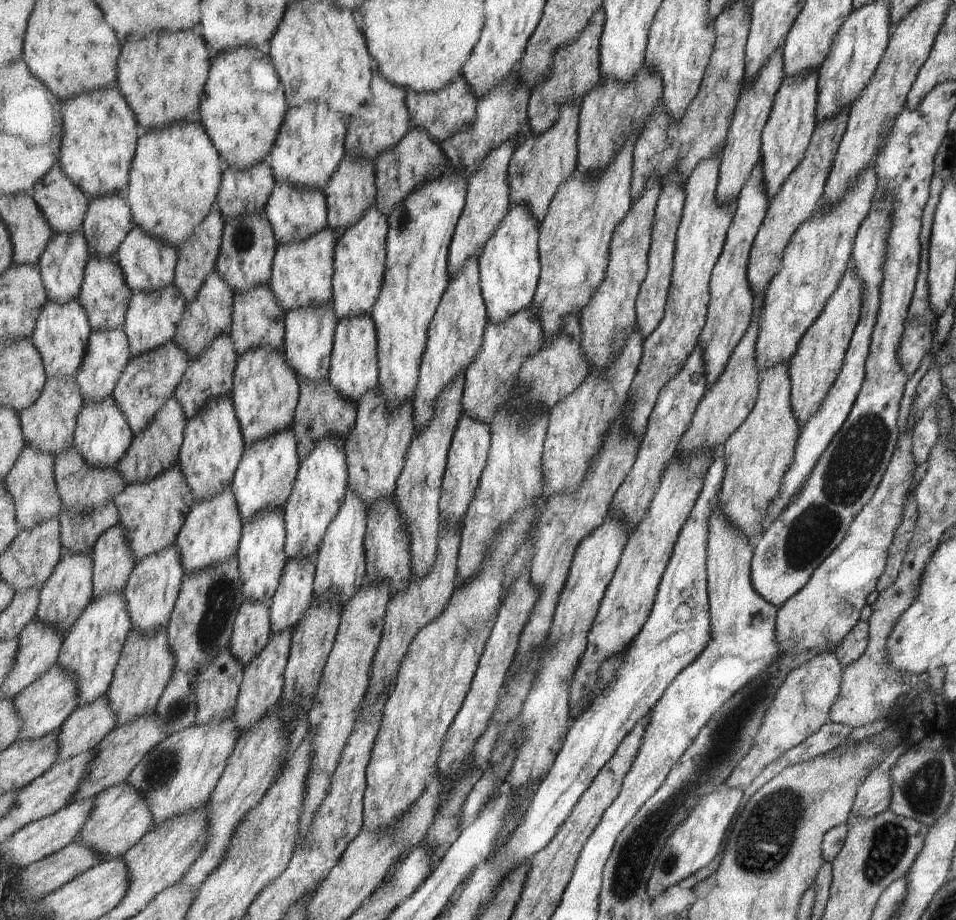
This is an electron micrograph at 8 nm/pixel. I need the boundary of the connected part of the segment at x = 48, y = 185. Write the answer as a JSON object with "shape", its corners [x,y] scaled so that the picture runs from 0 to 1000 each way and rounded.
{"shape":[[[63,176],[37,200],[32,212],[49,236],[58,255],[66,252],[74,254],[86,249],[94,215],[76,200]]]}

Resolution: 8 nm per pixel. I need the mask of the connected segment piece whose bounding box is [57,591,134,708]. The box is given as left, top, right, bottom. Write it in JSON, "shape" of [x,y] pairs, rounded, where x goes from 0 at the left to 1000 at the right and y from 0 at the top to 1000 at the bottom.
{"shape":[[[114,642],[104,651],[98,651],[71,686],[60,721],[65,726],[72,727],[82,739],[84,746],[82,770],[96,764],[115,750],[139,680],[131,643]]]}

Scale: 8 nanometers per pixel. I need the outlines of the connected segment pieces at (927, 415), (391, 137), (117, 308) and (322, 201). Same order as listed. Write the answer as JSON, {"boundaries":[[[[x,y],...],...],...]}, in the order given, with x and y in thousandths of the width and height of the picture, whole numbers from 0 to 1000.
{"boundaries":[[[[969,445],[958,457],[953,472],[952,498],[957,507],[965,503],[980,478],[981,462],[977,445]]],[[[392,73],[389,87],[392,109],[388,113],[382,113],[373,126],[364,130],[362,168],[367,172],[384,172],[393,176],[403,165],[411,163],[430,140],[430,124],[426,117],[426,99],[422,93],[409,91],[395,73]]],[[[120,277],[117,280],[114,278],[93,278],[89,295],[89,304],[87,305],[86,316],[82,322],[83,328],[87,330],[87,335],[91,337],[91,343],[95,351],[95,357],[98,360],[104,359],[130,359],[132,351],[133,336],[137,328],[137,323],[140,317],[133,311],[131,300],[129,300],[129,291],[124,289]]],[[[291,198],[278,226],[279,239],[288,252],[291,267],[298,263],[315,263],[343,247],[341,210],[327,204],[311,204],[302,198]]]]}

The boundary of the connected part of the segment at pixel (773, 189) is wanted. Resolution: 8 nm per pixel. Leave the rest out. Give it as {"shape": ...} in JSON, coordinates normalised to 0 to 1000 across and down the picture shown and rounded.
{"shape":[[[853,75],[832,84],[821,84],[810,103],[809,114],[796,147],[797,195],[799,209],[803,220],[823,195],[823,191],[838,175],[842,161],[845,159],[850,145],[854,127],[851,126],[855,112],[855,87]]]}

